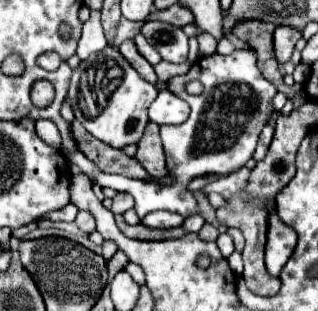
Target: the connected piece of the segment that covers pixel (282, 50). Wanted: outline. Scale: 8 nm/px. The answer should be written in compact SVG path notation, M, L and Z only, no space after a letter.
M276 26L276 30L274 30L274 52L276 52L276 60L280 64L290 60L294 44L300 38L302 38L300 30L294 30L292 26Z

